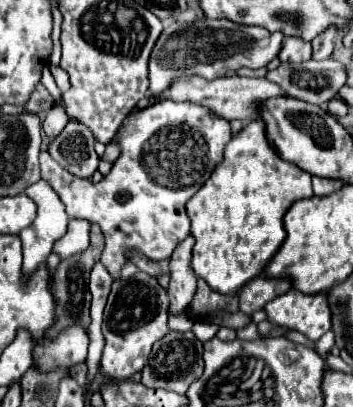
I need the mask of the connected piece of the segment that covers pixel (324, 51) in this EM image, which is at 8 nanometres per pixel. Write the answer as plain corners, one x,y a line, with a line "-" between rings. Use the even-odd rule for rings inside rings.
329,30
329,32
323,32
319,34
311,46
313,46
313,58
315,60
325,60
331,56
333,52
333,36
335,36
335,30

